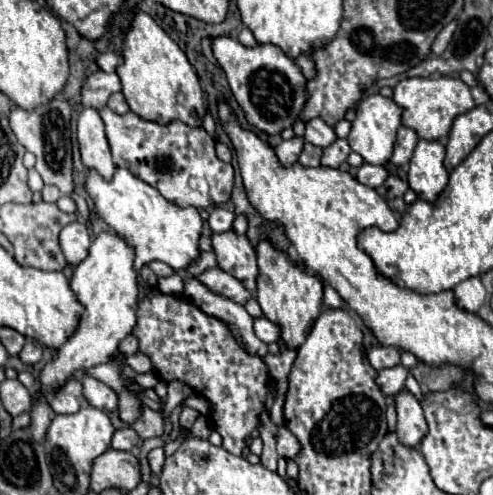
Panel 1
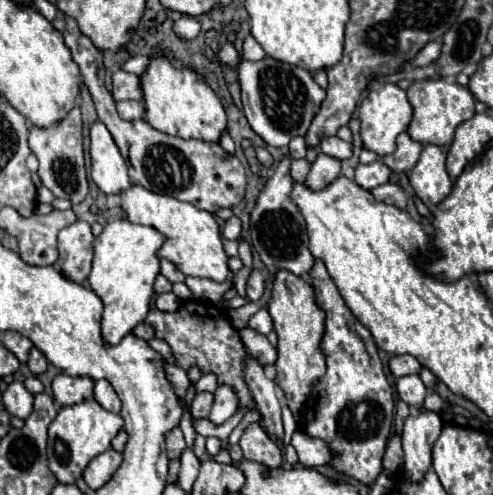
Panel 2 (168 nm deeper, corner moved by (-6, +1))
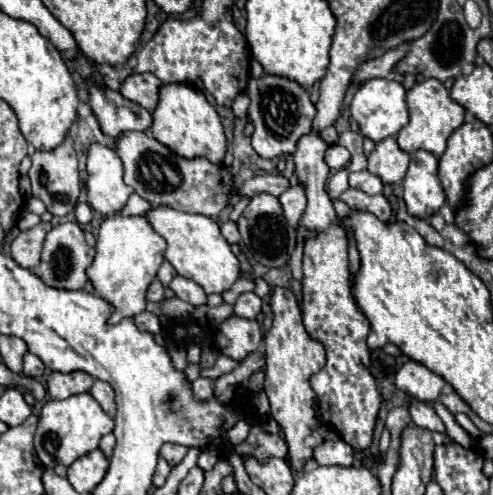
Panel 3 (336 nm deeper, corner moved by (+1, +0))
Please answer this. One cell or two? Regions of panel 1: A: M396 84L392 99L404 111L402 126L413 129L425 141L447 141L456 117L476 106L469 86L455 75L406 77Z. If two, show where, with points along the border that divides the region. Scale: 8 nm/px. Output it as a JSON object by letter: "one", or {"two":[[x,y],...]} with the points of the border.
{"A":"one"}

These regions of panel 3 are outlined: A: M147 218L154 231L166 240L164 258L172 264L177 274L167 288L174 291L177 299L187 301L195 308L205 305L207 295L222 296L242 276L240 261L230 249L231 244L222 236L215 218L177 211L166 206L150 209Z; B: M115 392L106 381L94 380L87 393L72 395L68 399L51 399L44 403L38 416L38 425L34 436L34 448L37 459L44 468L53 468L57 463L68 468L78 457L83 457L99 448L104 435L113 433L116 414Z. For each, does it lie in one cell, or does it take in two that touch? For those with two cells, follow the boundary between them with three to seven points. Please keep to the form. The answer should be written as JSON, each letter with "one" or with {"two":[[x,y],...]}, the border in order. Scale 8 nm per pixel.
{"A":{"two":[[177,275],[193,280],[206,295]]},"B":{"two":[[89,392],[99,405],[112,418]]}}

